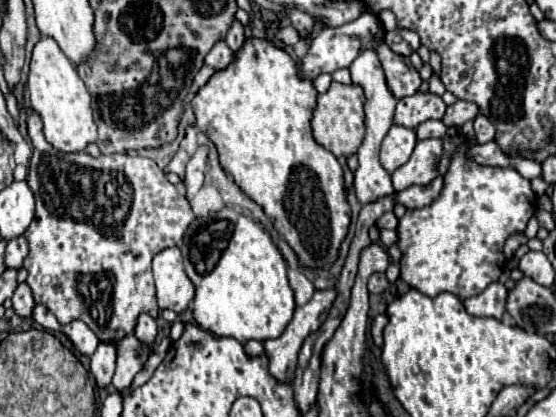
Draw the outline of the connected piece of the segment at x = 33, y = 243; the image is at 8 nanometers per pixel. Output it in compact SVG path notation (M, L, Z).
M27 108L27 114L29 114L29 120L27 120L27 126L29 126L29 138L33 140L33 156L31 156L31 162L29 162L29 174L27 174L27 184L31 186L31 192L35 196L35 204L37 204L37 210L35 210L35 218L31 222L31 226L25 230L25 238L27 238L27 244L29 244L29 254L23 262L23 266L27 268L29 276L27 276L27 284L33 292L33 298L35 302L43 304L51 314L55 314L55 318L61 322L61 324L67 324L71 320L81 320L85 322L93 332L95 336L101 340L101 342L111 342L111 344L119 344L127 334L133 334L135 330L135 322L139 318L139 314L151 314L151 318L157 318L157 312L159 312L159 306L157 306L157 296L155 296L155 282L153 282L153 274L151 274L151 260L155 254L159 254L161 250L165 248L171 248L171 246L177 246L187 230L187 226L195 220L193 212L191 212L191 206L189 202L185 200L185 188L183 184L171 184L165 176L165 172L149 158L141 158L141 156L129 156L129 154L109 154L109 156L99 156L99 158L91 158L89 154L65 154L65 152L59 152L55 150L45 138L43 138L43 132L41 132L41 122L39 122L39 116Z

